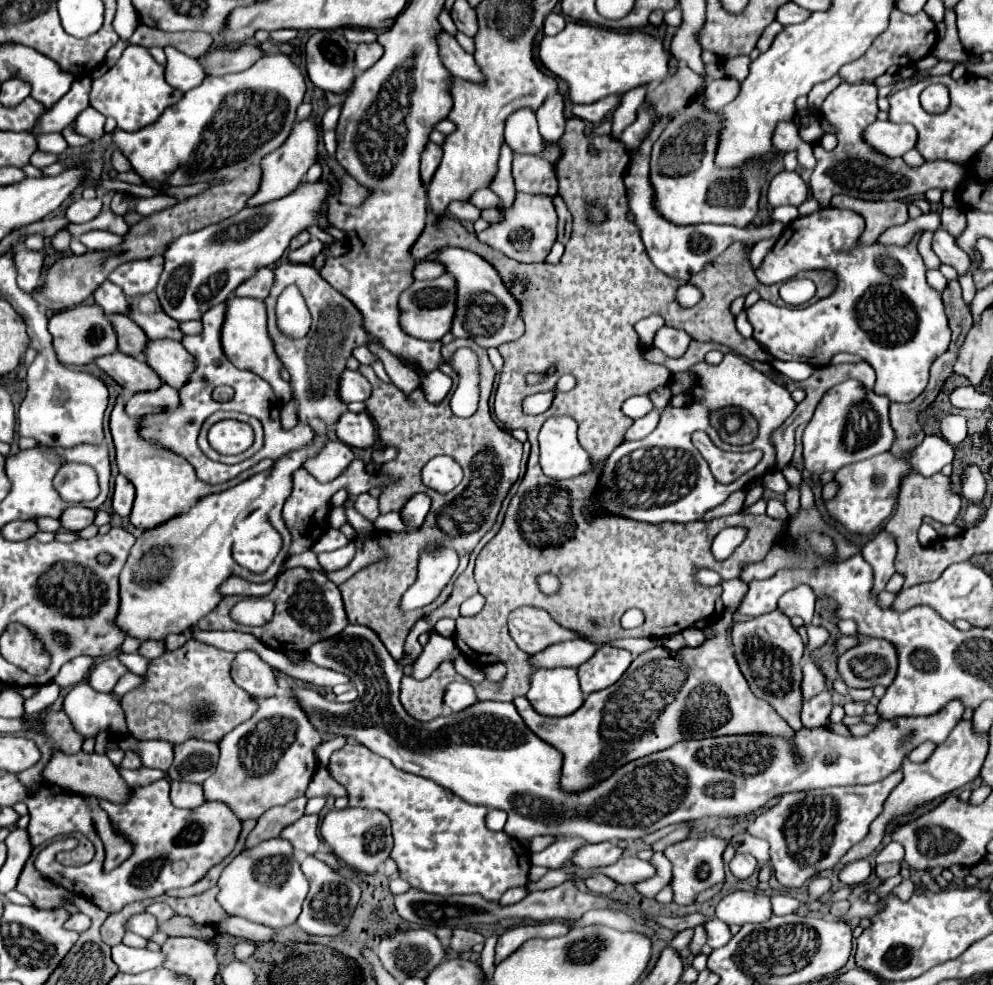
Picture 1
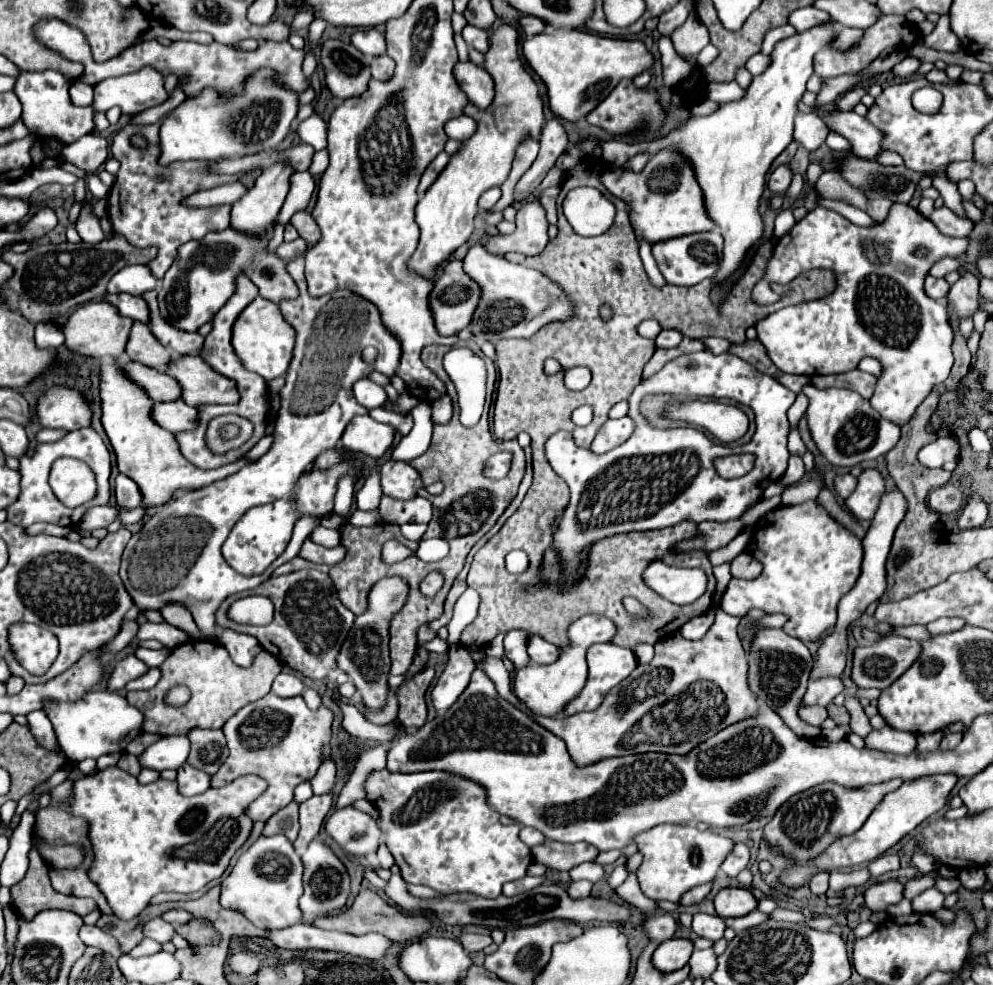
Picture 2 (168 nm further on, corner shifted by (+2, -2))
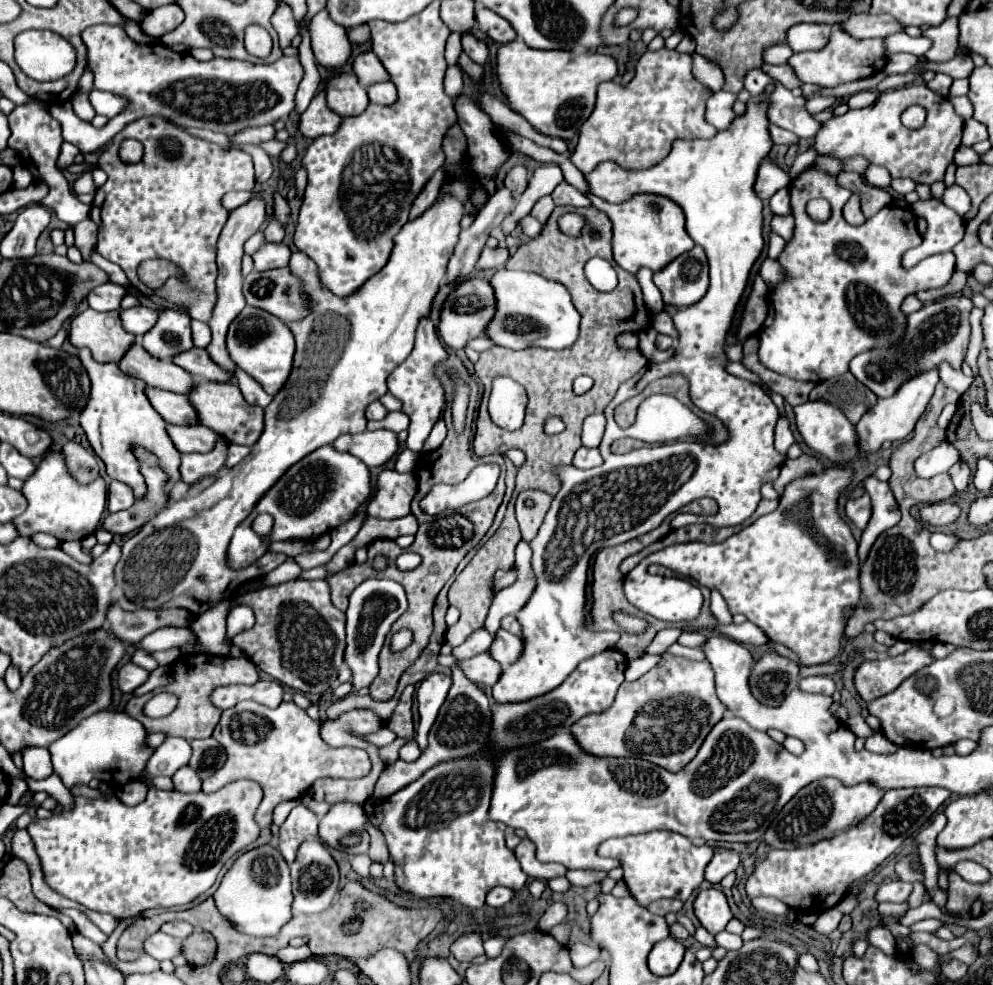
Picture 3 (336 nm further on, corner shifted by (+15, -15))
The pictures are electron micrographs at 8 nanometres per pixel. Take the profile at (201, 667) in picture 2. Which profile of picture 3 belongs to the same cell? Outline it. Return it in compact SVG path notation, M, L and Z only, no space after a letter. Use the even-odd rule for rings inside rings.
M188 653L188 655L180 655L172 665L170 665L170 671L174 675L174 681L160 687L160 691L170 691L170 693L176 693L180 703L178 707L168 715L168 717L162 717L162 719L148 719L144 717L142 713L142 707L146 701L150 701L156 693L160 691L152 691L148 695L142 695L142 697L132 697L126 707L124 707L124 713L138 719L148 733L164 733L168 737L182 737L182 739L204 739L204 737L210 737L214 727L218 725L220 721L220 715L222 715L222 709L212 705L212 691L222 687L222 685L254 685L256 681L260 681L260 675L254 667L252 661L248 661L246 657L214 657L214 655L204 655L204 653Z

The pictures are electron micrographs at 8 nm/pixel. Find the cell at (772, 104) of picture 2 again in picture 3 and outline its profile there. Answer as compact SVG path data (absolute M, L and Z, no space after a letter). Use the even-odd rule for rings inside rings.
M762 91L760 95L750 97L746 103L746 113L740 117L734 117L732 125L724 131L718 131L712 139L676 139L672 143L670 153L658 161L656 165L648 169L624 169L614 161L604 161L600 163L592 173L586 175L588 185L592 187L592 193L602 197L608 203L622 203L630 199L634 193L656 193L656 195L666 195L672 201L676 201L684 215L686 215L686 231L694 239L696 245L702 245L708 263L710 263L710 287L706 295L690 305L680 309L672 321L680 333L678 337L678 353L670 361L664 363L650 363L642 371L638 371L630 381L626 381L616 397L610 401L606 407L604 415L608 419L604 439L600 443L600 451L604 457L602 467L580 471L574 465L560 465L556 467L556 475L562 483L558 495L552 501L550 511L546 513L546 519L536 535L536 539L530 543L532 547L532 569L538 577L538 585L530 597L530 601L516 613L516 619L522 625L524 633L524 655L520 657L518 663L510 665L504 669L504 675L500 677L500 683L494 685L492 695L496 703L522 703L536 699L540 695L550 693L552 689L560 687L564 679L578 667L580 661L590 659L610 647L614 647L616 639L620 633L592 633L586 631L586 617L584 617L584 589L586 589L586 573L588 573L588 561L596 551L602 547L612 547L626 543L630 539L642 537L650 533L652 529L660 527L662 521L676 513L680 507L702 499L710 497L718 503L718 513L712 517L706 517L706 523L722 529L722 527L734 527L740 525L744 519L748 519L754 509L760 503L760 487L764 483L770 483L778 479L780 465L784 463L784 457L774 449L774 425L778 421L778 409L772 403L770 395L756 383L738 379L730 373L726 373L724 363L728 361L724 355L723 346L726 344L728 329L732 323L734 309L740 301L740 295L748 283L750 269L754 261L758 259L764 239L762 239L762 201L754 191L756 183L756 173L760 163L768 157L772 151L774 143L768 131L768 107L770 107L770 93ZM670 373L684 373L690 381L690 399L692 403L706 411L716 415L730 431L730 439L720 445L662 445L662 447L652 447L648 451L630 451L624 455L614 455L610 451L610 445L620 439L620 427L614 421L614 409L616 405L624 403L626 399L638 395L644 391L644 387L664 375Z

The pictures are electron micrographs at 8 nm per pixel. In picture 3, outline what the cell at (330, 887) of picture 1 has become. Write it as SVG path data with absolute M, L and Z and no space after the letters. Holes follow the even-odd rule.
M306 841L300 845L296 861L290 865L292 871L292 893L294 893L294 903L292 903L292 913L304 913L304 915L318 915L326 911L336 893L338 893L338 865L332 859L328 847L320 841Z

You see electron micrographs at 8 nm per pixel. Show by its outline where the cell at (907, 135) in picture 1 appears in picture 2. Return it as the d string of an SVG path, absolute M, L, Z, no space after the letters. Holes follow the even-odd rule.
M799 102L799 110L805 114L819 114L823 122L829 126L829 130L843 134L851 142L853 154L857 154L859 158L873 158L875 154L881 152L881 140L883 140L881 132L875 130L863 116L839 110L821 112L815 106L807 106L803 102Z

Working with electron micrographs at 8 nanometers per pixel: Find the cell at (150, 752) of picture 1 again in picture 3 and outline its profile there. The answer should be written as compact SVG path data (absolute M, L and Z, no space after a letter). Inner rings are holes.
M166 737L166 741L146 761L144 771L150 777L158 777L158 775L172 777L180 767L184 767L188 763L190 753L192 753L192 749L186 739Z

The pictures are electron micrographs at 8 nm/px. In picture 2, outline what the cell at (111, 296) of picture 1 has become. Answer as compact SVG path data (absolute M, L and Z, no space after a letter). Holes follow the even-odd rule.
M109 294L107 300L117 306L119 314L129 316L137 322L149 324L149 306L141 296L129 296L129 294Z

